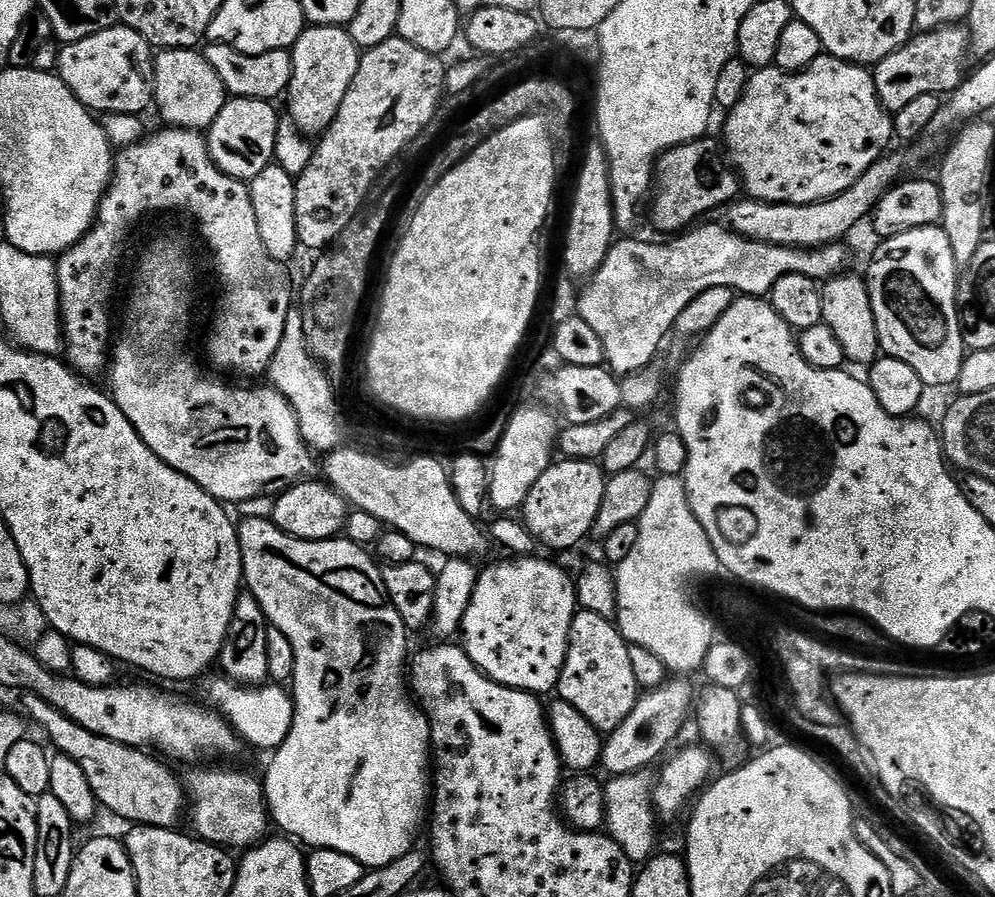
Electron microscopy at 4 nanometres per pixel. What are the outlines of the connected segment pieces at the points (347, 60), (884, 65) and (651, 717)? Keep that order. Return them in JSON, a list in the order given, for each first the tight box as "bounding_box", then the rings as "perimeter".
[{"bounding_box":[286,24,362,134],"perimeter":[[[318,24],[305,27],[298,42],[290,49],[292,77],[286,93],[291,119],[305,134],[323,134],[334,122],[346,90],[354,74],[358,74],[358,62],[362,50],[350,38],[347,27],[334,24]]]},{"bounding_box":[874,26,970,114],"perimeter":[[[949,26],[913,35],[907,44],[874,65],[880,105],[894,114],[922,94],[940,96],[953,92],[966,75],[964,63],[967,60],[970,60],[970,37],[963,27]]]},{"bounding_box":[599,678,698,777],"perimeter":[[[672,678],[669,684],[664,684],[661,688],[654,689],[653,692],[645,691],[637,699],[634,710],[630,710],[630,714],[624,719],[622,726],[607,733],[599,767],[605,768],[609,777],[630,776],[639,773],[644,770],[640,768],[654,763],[660,755],[663,757],[672,748],[670,746],[675,742],[676,735],[683,730],[684,723],[687,720],[689,722],[694,701],[698,696],[697,689],[692,689],[692,684],[688,680],[691,679]]]}]

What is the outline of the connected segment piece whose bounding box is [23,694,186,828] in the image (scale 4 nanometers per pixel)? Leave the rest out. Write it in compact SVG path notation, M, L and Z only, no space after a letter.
M28 694L23 699L27 719L31 723L33 720L48 735L47 743L53 749L56 747L59 755L74 758L74 762L82 766L82 774L86 774L86 782L90 782L90 790L94 790L101 809L109 808L114 815L132 820L128 822L133 825L149 824L159 828L176 828L179 825L180 811L186 808L186 789L181 777L176 777L163 764L163 759L143 748L131 748L122 742L90 734L86 726L78 726L78 722L66 718L66 714L54 710L54 706L42 698Z

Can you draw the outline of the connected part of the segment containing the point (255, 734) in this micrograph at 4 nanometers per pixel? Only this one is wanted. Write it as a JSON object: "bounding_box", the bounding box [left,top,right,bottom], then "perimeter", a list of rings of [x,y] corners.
{"bounding_box":[209,678,293,748],"perimeter":[[[227,678],[219,679],[210,686],[209,703],[218,707],[220,714],[251,747],[279,748],[293,724],[293,701],[289,691],[281,685],[247,686],[235,684]]]}

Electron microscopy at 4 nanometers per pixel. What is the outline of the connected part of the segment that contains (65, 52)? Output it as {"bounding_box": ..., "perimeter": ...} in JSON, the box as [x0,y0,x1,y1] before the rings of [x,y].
{"bounding_box":[56,26,154,116],"perimeter":[[[113,26],[106,30],[98,30],[98,34],[90,34],[90,38],[82,38],[73,44],[65,44],[61,47],[60,57],[56,63],[56,72],[65,86],[72,91],[87,106],[93,114],[130,114],[140,116],[147,108],[154,104],[152,90],[152,65],[154,63],[154,49],[151,44],[142,38],[132,28]]]}

